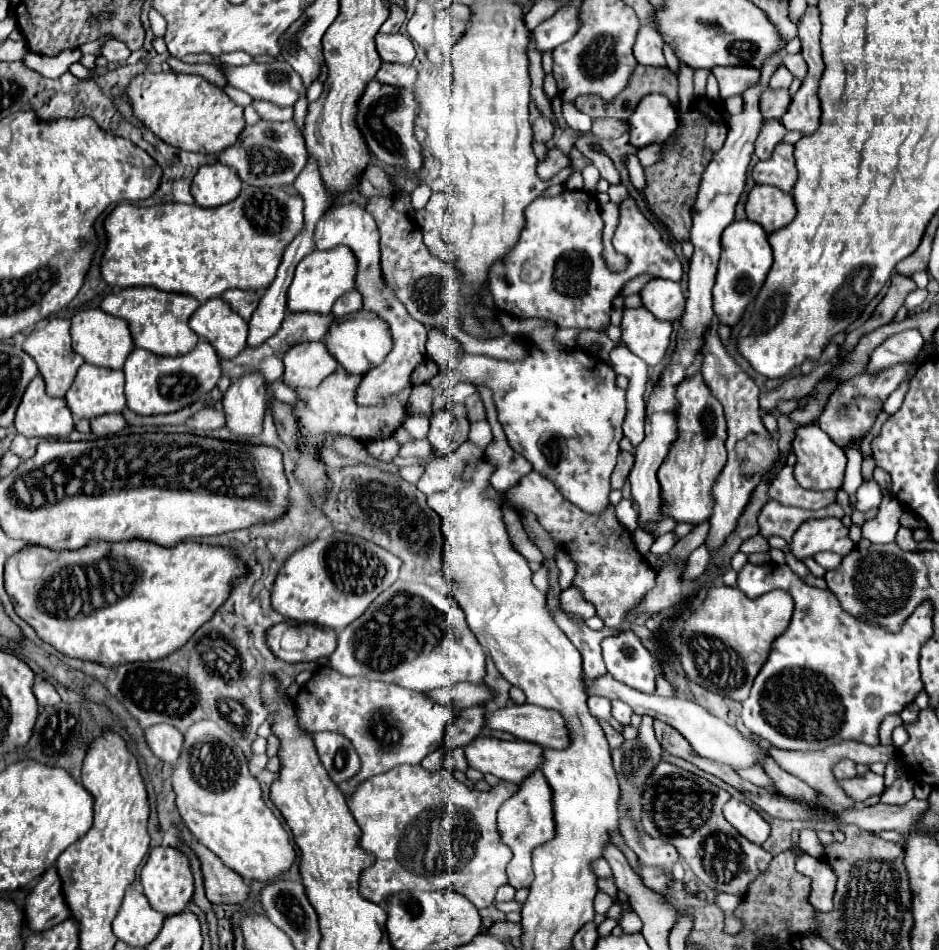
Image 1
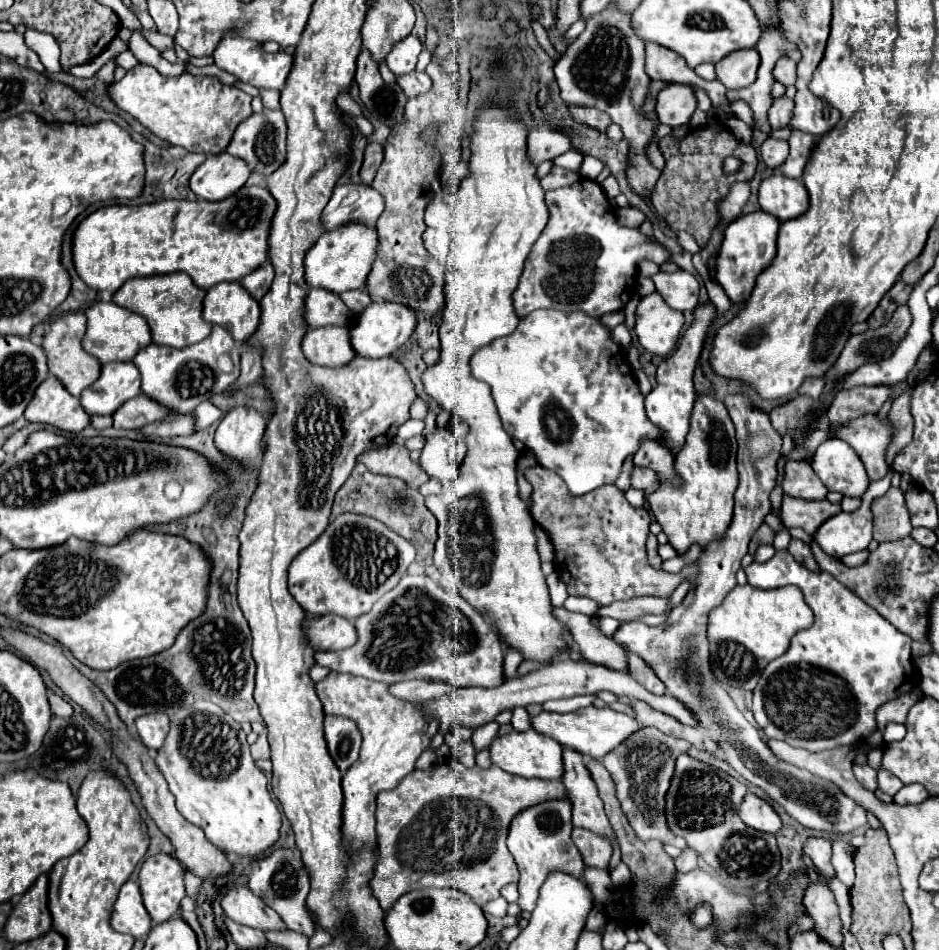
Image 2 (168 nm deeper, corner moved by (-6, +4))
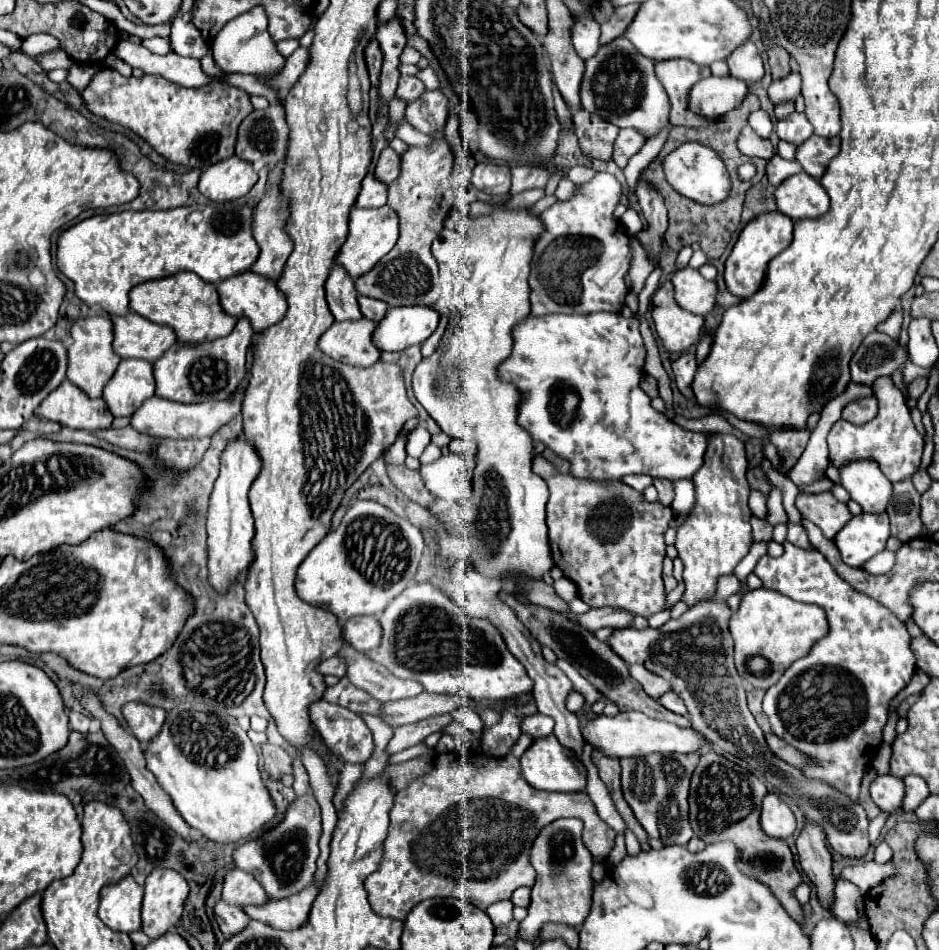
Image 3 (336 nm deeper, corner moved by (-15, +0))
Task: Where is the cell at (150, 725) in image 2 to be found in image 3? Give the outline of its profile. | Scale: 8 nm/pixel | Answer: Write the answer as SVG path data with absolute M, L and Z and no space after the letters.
M129 702L129 706L123 708L123 714L129 724L129 730L141 744L151 742L161 732L167 716L167 712L153 706L143 706L139 702Z

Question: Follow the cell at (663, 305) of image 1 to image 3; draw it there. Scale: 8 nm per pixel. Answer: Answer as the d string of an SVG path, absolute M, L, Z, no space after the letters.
M683 268L673 274L673 286L675 286L675 302L693 314L705 316L715 306L715 282L705 280L697 270Z

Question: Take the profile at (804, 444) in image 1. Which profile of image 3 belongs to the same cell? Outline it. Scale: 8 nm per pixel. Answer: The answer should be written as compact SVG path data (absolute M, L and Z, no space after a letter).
M851 460L839 466L839 478L851 500L861 504L863 512L885 512L893 490L891 482L883 476L877 462Z

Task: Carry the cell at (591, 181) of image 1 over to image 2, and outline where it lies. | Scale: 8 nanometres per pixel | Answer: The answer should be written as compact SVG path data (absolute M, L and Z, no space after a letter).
M584 156L582 168L580 168L580 176L594 180L594 178L602 172L602 168L604 168L604 164L602 164L598 158L594 158L594 156Z

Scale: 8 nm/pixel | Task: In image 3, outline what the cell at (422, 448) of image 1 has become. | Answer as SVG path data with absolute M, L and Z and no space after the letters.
M417 426L417 428L415 428L413 432L409 432L409 436L407 436L407 454L413 456L413 458L419 458L429 442L431 442L431 434L429 434L425 428Z

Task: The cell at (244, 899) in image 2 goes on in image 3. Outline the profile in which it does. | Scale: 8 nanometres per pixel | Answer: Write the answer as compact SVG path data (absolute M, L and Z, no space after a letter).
M233 868L225 874L225 886L223 886L223 902L231 904L231 906L265 906L267 894L265 890L259 886L259 882L255 882L255 878L251 878L251 874L247 874L245 870Z

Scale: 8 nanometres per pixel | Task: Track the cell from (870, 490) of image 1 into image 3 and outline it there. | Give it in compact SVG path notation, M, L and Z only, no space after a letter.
M879 378L873 382L875 396L879 400L879 414L867 424L851 424L845 420L837 420L827 436L829 444L829 460L837 466L847 460L871 459L879 462L881 472L891 480L899 482L903 478L911 478L921 462L923 454L923 438L917 432L911 412L905 406L905 396L893 384L891 378Z

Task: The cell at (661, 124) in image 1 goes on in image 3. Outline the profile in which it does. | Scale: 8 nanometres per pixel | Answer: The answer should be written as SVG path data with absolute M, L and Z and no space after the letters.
M709 76L697 82L689 92L689 110L705 116L705 118L719 118L739 106L739 102L747 94L747 84L739 82L737 78L715 78Z

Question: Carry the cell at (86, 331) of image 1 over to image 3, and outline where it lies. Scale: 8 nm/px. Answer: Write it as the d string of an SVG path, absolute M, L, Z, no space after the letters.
M129 312L125 316L111 316L113 322L113 350L121 358L141 358L155 362L177 340L169 326L149 322L147 318Z

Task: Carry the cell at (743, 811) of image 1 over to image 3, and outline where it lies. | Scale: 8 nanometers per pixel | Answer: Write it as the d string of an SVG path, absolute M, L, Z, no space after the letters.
M767 794L763 798L759 824L767 836L789 838L795 830L795 816L791 808L777 794Z

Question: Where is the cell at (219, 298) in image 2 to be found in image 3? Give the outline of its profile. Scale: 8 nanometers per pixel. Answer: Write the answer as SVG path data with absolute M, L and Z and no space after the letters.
M255 272L239 274L239 278L229 278L227 282L221 282L217 286L217 292L219 292L219 302L223 312L233 318L247 318L255 332L263 332L265 328L277 324L285 316L285 306L287 306L285 296L277 290L275 282L257 276Z

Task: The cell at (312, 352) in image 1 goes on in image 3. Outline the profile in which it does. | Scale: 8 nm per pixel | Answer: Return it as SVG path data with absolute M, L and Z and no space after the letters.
M361 318L361 320L347 320L335 322L321 338L319 350L329 358L351 364L351 366L371 366L379 360L379 350L375 350L371 342L371 334L375 330L375 322Z

